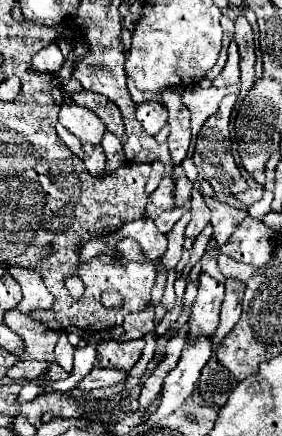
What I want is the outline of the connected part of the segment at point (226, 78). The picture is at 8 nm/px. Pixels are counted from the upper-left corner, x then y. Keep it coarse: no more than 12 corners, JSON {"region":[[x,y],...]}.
{"region":[[228,48],[228,62],[212,82],[216,88],[240,82],[238,48]]}

